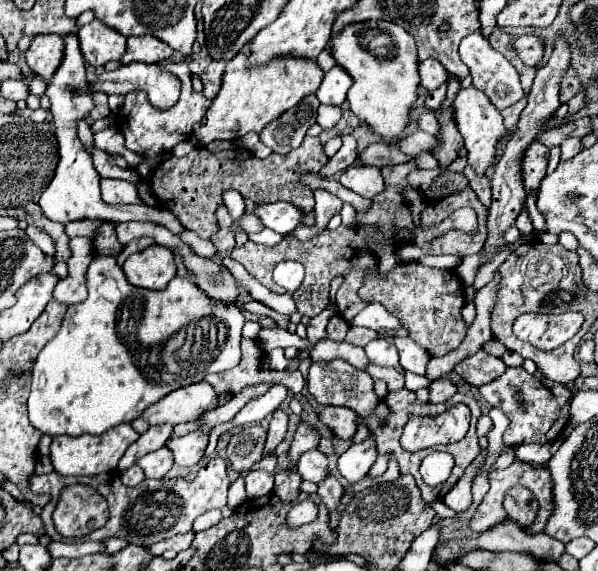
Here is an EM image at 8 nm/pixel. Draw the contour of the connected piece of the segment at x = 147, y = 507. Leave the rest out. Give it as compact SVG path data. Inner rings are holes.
M216 457L198 469L198 477L192 483L188 483L184 479L166 479L166 477L164 479L144 479L142 485L138 485L134 489L122 485L120 475L116 471L100 473L94 477L64 477L60 473L52 471L48 475L34 475L32 491L52 495L52 501L40 513L46 533L50 535L52 541L71 542L71 538L62 537L56 533L52 513L58 505L60 491L66 485L82 483L82 485L90 485L92 489L96 489L108 501L108 509L110 509L108 523L102 529L96 529L94 533L82 537L82 541L106 541L110 537L124 537L134 545L150 547L162 539L168 539L168 537L174 537L180 533L188 533L198 515L202 515L210 509L222 509L226 505L226 493L228 493L228 485L230 485L226 467L228 467L228 463L220 457ZM142 491L144 491L144 499L142 499Z

